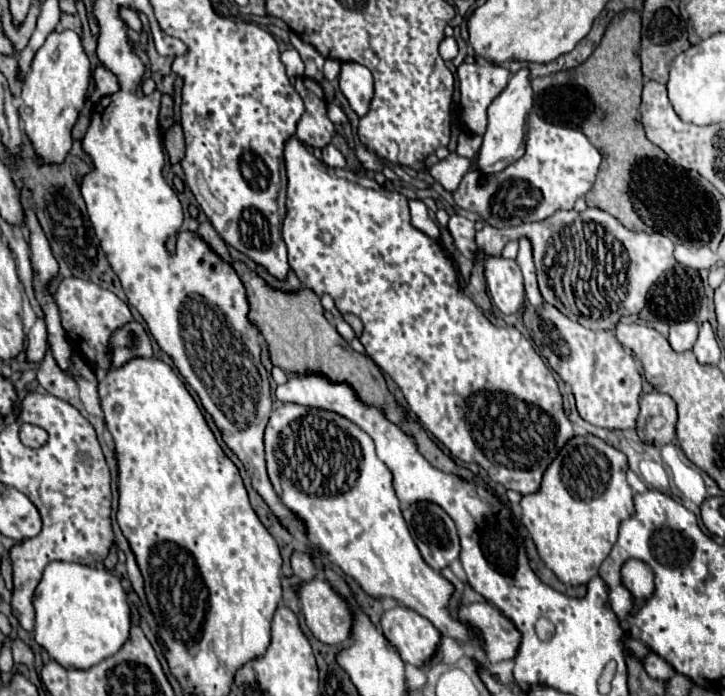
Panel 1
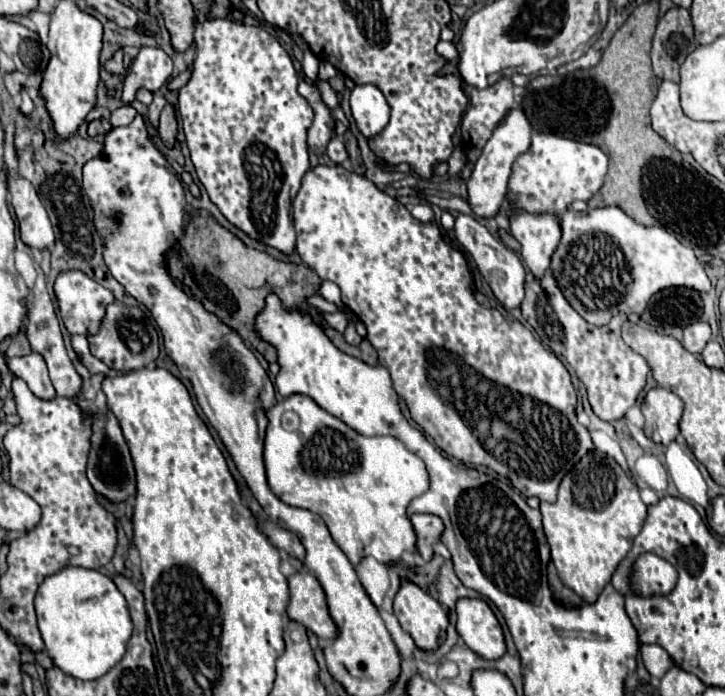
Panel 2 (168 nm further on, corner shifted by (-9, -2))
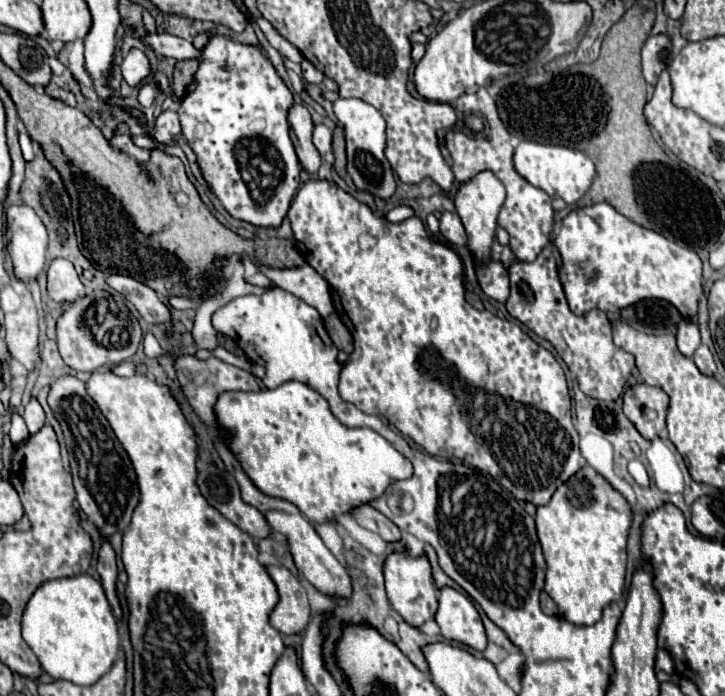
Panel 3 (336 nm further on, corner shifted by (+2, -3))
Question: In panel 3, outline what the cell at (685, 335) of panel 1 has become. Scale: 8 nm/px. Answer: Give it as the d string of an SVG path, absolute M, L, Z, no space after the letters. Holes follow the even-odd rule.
M682 320L678 324L676 342L678 342L678 350L684 356L692 356L696 352L696 348L700 346L700 330L698 330L698 326L694 322L690 322L690 320Z

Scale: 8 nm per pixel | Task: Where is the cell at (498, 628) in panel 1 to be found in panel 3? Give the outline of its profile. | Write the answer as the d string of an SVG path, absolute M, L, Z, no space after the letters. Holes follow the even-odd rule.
M442 588L438 592L436 622L444 638L470 646L474 650L484 650L488 640L480 620L478 610L468 596L454 588Z

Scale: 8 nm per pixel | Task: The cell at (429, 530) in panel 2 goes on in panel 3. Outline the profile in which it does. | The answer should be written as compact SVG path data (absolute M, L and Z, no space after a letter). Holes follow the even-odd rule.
M360 506L360 508L352 510L352 518L360 526L364 526L366 530L378 534L386 542L398 542L402 538L400 528L396 528L396 524L392 524L384 514L376 512L372 506Z

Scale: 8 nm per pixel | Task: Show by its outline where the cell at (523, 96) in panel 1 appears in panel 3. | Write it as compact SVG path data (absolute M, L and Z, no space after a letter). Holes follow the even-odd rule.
M490 170L478 172L468 182L462 182L454 194L454 206L456 206L458 216L462 218L462 224L468 234L468 246L476 260L486 260L490 256L490 246L492 246L494 234L496 234L496 218L498 218L504 198L506 198L506 190L504 190L502 182Z

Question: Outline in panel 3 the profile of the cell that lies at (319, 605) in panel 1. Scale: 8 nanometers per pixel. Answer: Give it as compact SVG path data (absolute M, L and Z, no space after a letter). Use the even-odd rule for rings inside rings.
M268 566L268 574L274 580L278 594L280 594L280 602L270 614L270 624L280 634L304 632L312 616L306 588L284 566Z

